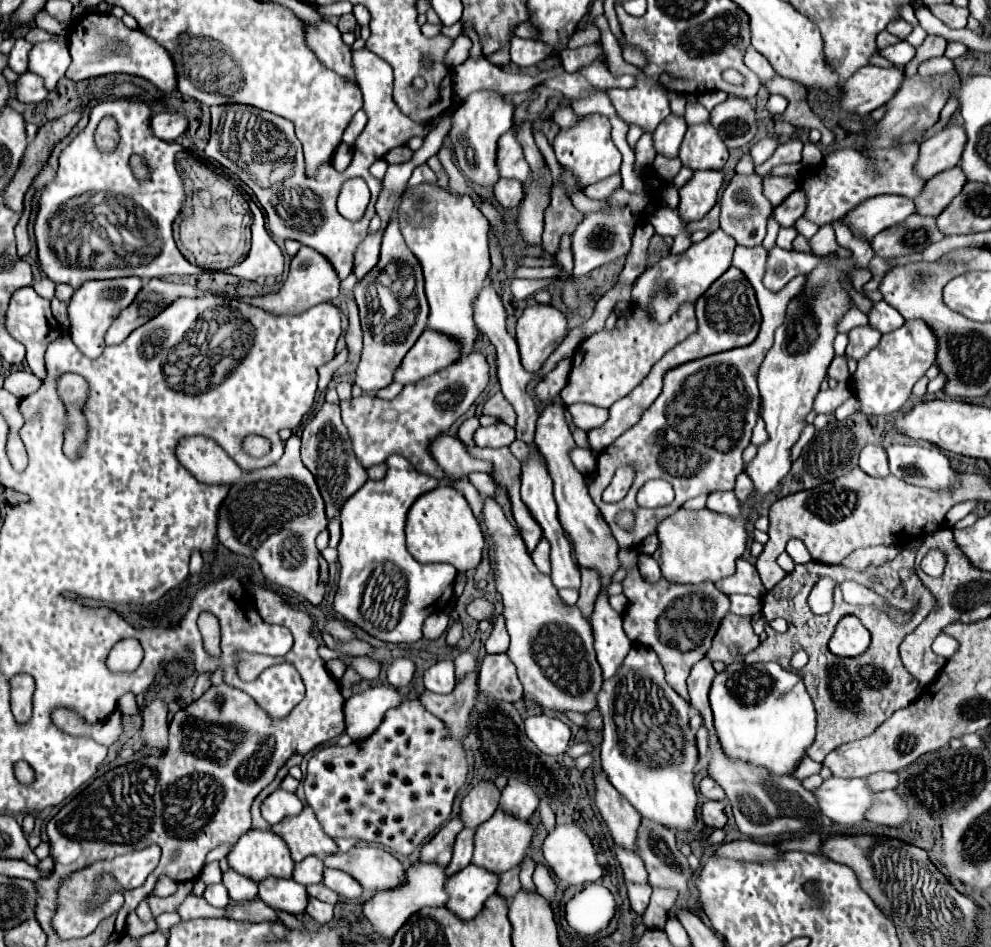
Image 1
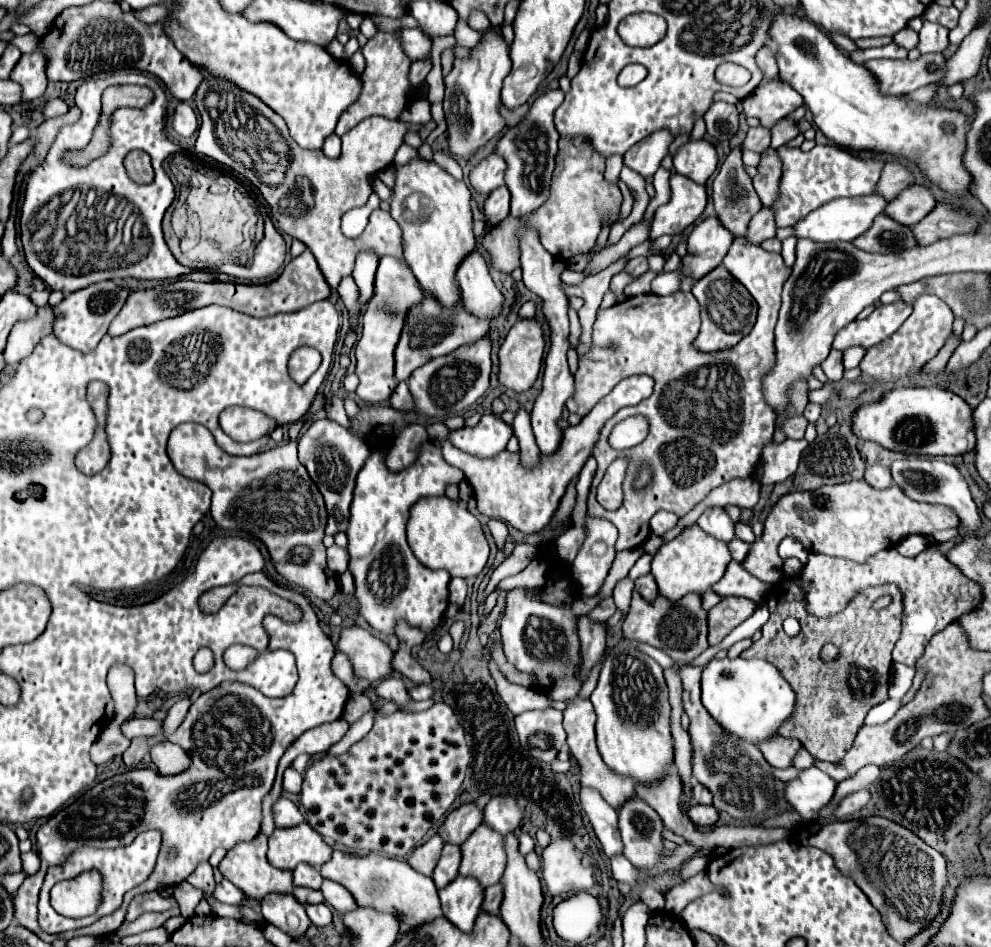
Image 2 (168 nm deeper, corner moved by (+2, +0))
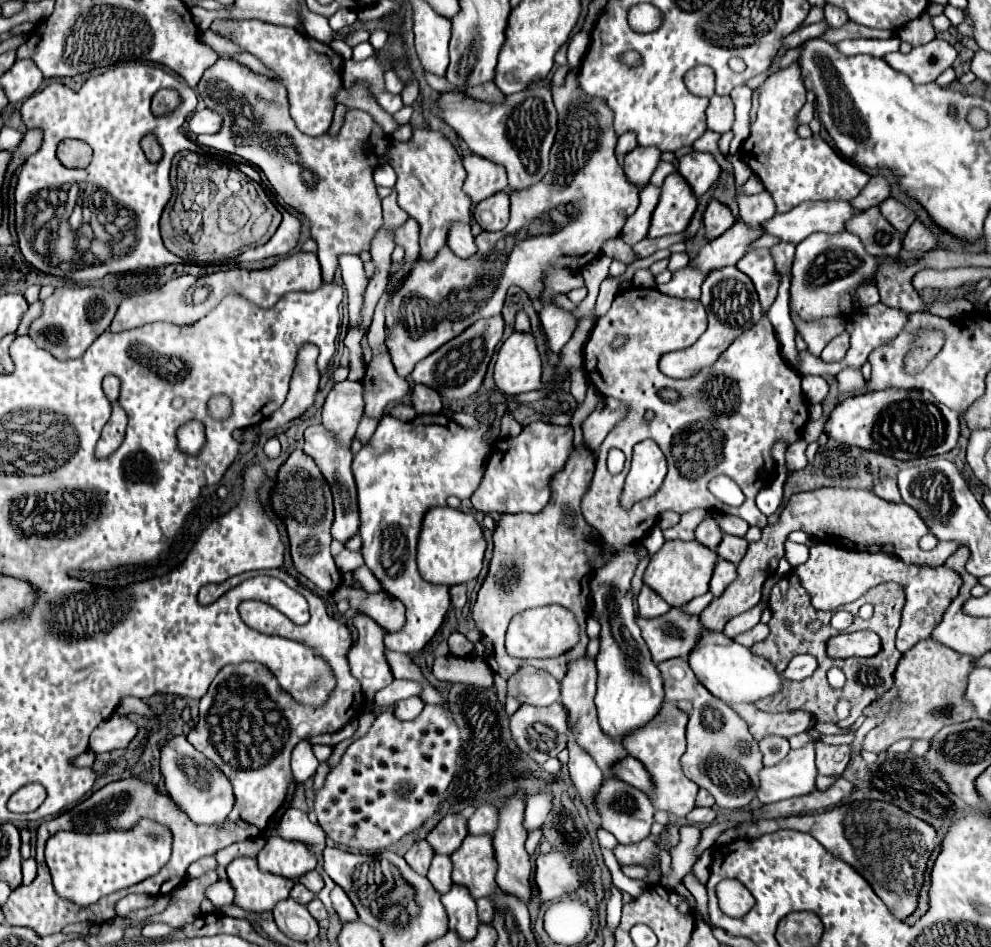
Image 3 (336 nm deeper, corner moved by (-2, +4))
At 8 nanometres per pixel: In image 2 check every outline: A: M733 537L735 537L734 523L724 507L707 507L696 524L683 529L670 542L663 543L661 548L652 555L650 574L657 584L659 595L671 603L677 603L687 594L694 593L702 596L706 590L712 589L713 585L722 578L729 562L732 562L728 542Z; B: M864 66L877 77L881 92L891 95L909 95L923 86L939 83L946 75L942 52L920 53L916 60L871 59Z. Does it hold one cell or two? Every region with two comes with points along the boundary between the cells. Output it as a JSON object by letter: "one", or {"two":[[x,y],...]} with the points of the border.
{"A":{"two":[[696,523],[708,535],[712,535],[716,539],[721,539],[727,543]]},"B":"one"}

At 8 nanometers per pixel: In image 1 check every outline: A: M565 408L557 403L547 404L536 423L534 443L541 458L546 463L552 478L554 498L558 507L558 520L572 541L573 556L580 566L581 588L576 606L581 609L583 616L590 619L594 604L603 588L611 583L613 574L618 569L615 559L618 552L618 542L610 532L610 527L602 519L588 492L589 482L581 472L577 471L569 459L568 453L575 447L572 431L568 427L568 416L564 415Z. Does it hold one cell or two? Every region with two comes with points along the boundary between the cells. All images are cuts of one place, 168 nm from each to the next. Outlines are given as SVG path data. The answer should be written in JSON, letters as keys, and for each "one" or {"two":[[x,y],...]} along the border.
{"A":{"two":[[580,567],[594,568],[600,574],[603,587]]}}

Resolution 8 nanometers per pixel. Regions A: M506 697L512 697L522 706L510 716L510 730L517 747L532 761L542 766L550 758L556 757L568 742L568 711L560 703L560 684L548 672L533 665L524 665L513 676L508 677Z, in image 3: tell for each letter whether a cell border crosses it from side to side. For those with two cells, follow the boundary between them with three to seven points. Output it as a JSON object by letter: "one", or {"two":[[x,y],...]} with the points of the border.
{"A":{"two":[[559,701],[554,701],[544,706],[532,705],[530,703],[522,704]]}}

